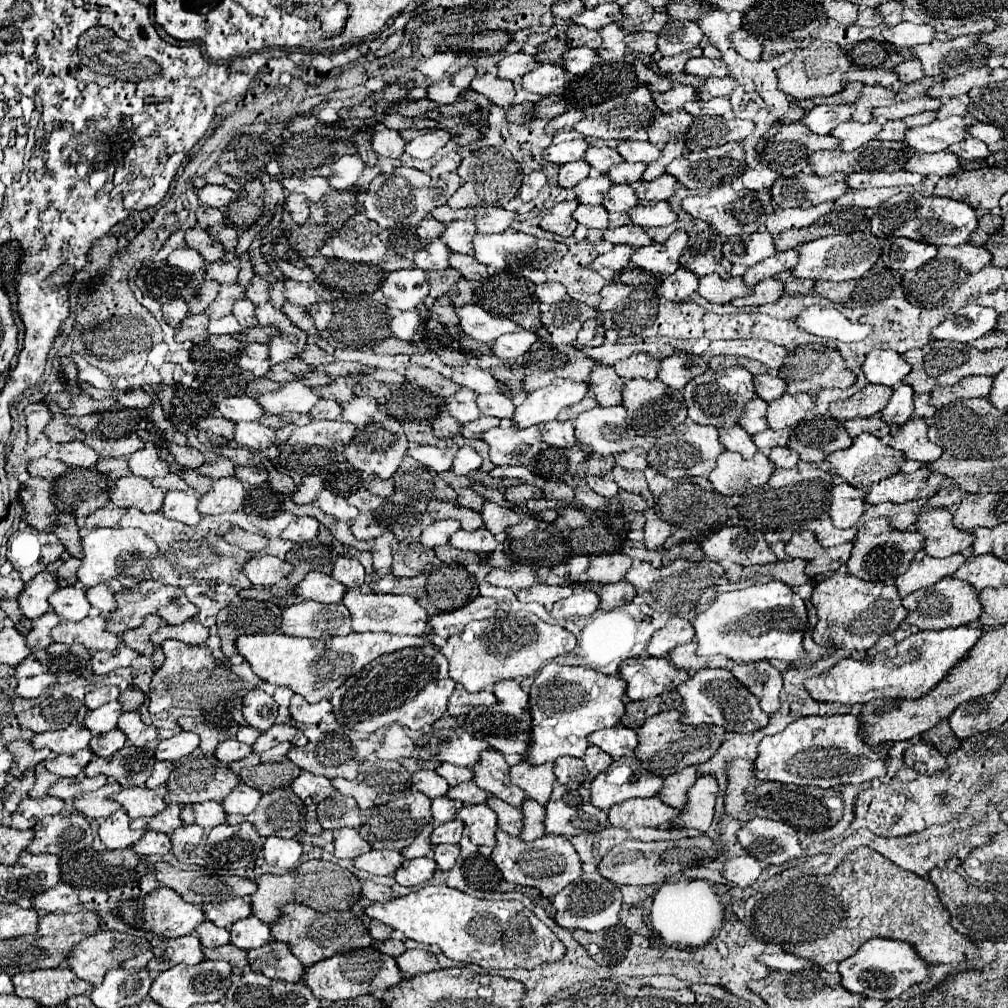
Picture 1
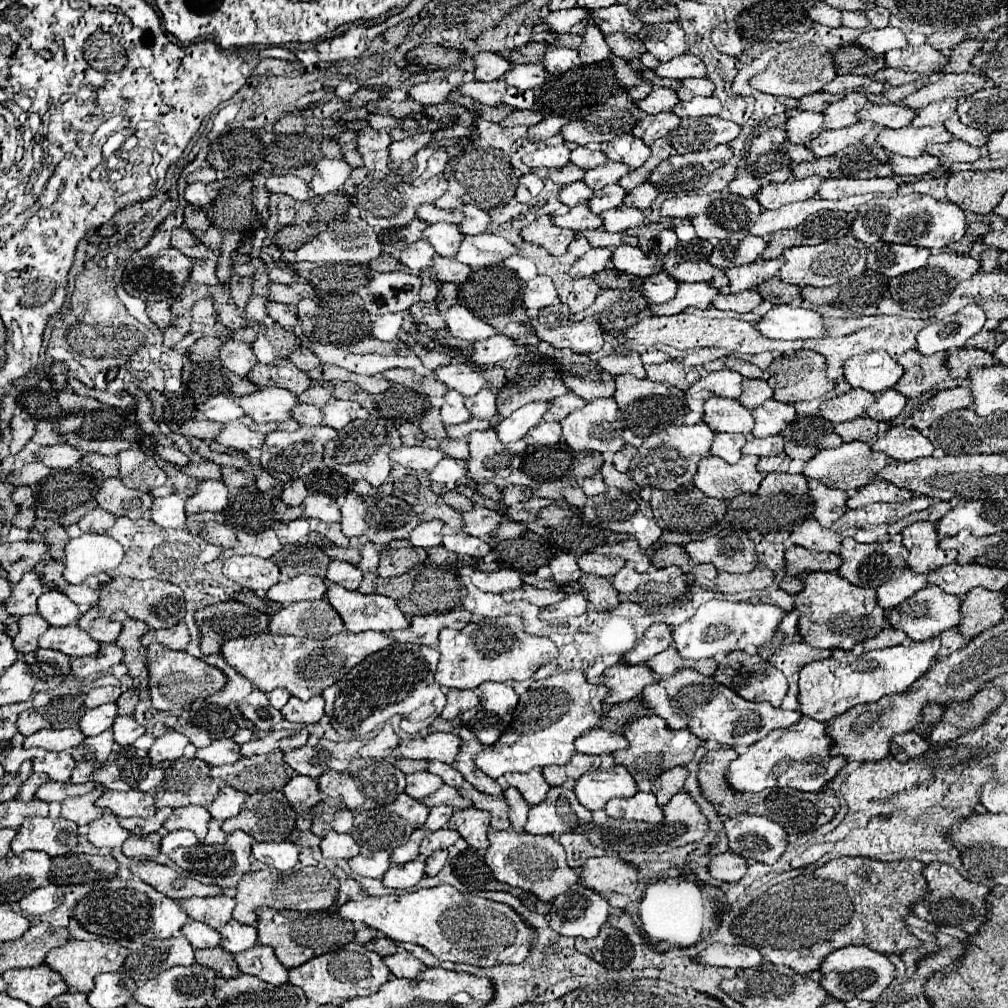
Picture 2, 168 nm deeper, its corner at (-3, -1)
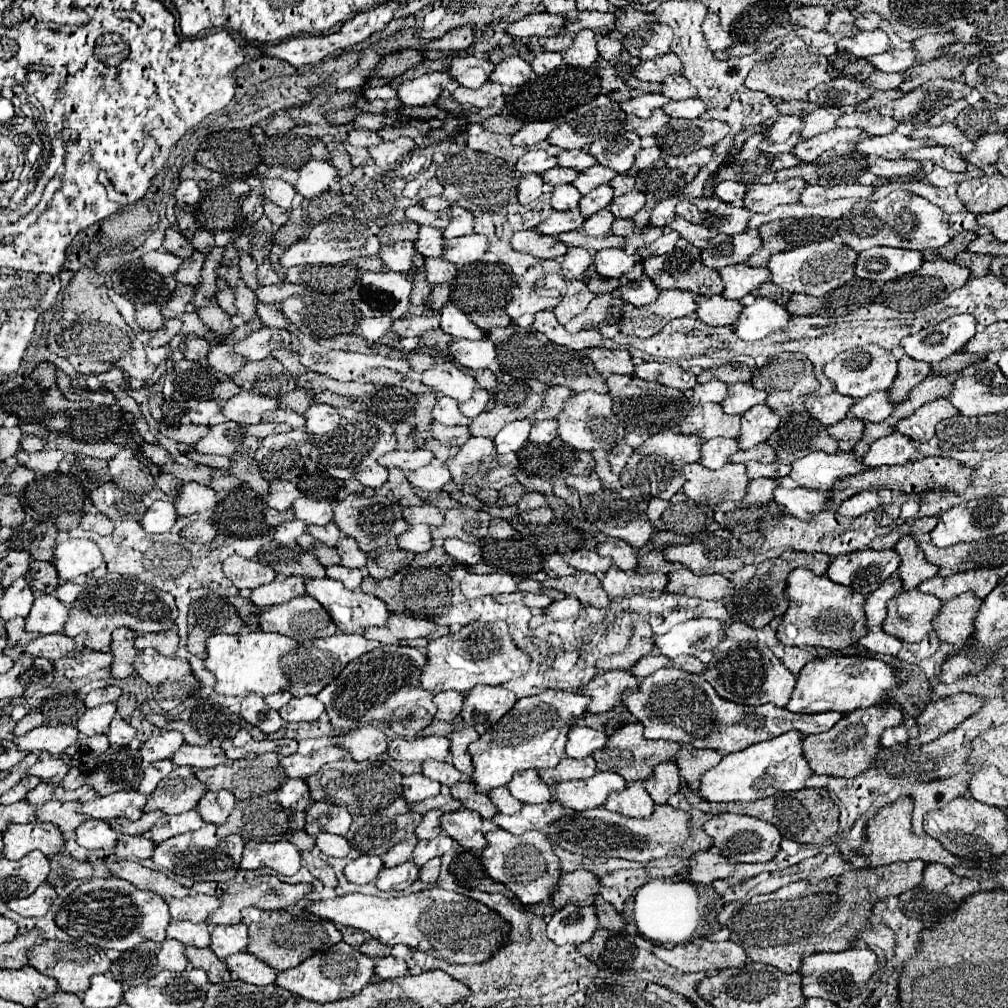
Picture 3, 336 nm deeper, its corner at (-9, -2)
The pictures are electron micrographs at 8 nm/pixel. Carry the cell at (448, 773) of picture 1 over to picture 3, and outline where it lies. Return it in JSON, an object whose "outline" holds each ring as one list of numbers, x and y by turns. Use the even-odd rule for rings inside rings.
{"outline":[[438,760,422,762,422,774,440,782,442,786,452,786,464,778,450,762,438,762]]}

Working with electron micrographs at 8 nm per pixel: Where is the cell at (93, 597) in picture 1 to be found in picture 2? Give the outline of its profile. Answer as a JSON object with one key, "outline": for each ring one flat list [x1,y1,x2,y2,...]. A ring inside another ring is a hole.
{"outline":[[82,583,82,585,70,585,64,589,64,593,76,601,76,605,80,607,92,607,98,603,98,589,92,589,88,583]]}

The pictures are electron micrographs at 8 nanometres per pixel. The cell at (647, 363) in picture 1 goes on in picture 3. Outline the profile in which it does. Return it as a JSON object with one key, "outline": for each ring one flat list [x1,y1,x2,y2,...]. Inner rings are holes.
{"outline":[[586,348,584,354,592,360,598,374,634,374,634,364,626,350,608,350,608,348]]}

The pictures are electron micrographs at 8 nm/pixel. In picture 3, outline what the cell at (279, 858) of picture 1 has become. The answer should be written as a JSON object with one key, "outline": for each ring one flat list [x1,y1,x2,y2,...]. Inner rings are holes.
{"outline":[[246,842,240,868,242,870,258,870,258,868,272,868,278,874,294,876,300,870,300,852,290,842]]}

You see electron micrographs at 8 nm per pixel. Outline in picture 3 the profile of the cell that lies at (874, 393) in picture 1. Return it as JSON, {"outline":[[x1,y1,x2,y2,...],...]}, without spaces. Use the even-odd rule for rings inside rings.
{"outline":[[832,392,823,396,808,396,804,402,804,408,824,426,832,426,842,418,846,418,846,412,850,410,852,402,854,398]]}

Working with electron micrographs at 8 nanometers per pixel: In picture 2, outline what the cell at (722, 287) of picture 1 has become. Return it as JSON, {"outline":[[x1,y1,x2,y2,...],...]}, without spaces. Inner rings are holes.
{"outline":[[706,281,680,283,680,289,678,289,674,301,668,301,668,303,662,303,662,305,652,305,650,309,652,309,652,315,674,315,678,311,684,311,686,307,708,309,716,295,720,295,720,289,712,287]]}

